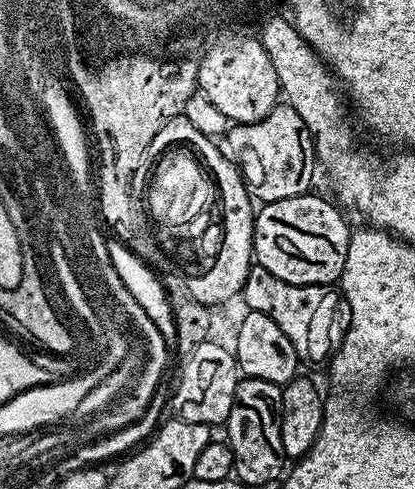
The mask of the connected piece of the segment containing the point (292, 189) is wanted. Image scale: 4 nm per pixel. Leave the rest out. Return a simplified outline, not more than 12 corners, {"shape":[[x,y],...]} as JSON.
{"shape":[[278,104],[233,125],[227,149],[253,199],[313,189],[316,145]]}

